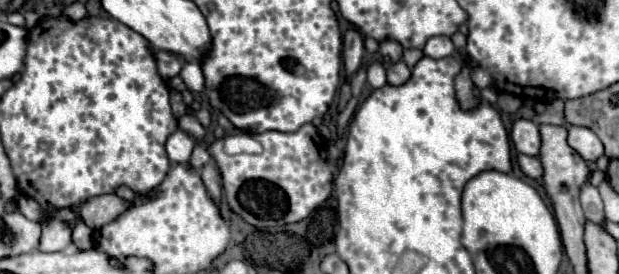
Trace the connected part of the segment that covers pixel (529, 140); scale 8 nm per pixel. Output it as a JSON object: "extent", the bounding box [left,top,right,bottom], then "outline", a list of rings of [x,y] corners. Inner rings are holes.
{"extent":[510,119,540,155],"outline":[[[528,119],[514,121],[510,139],[518,153],[538,155],[538,151],[540,151],[540,133],[538,133],[538,125],[534,121],[528,121]]]}

